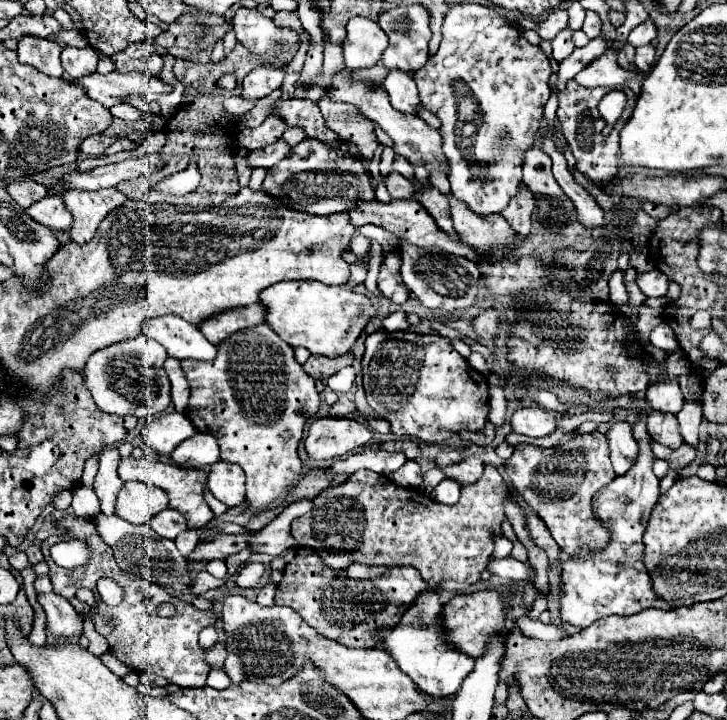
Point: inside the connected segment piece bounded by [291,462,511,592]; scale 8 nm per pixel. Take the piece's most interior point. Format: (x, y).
(368, 520)

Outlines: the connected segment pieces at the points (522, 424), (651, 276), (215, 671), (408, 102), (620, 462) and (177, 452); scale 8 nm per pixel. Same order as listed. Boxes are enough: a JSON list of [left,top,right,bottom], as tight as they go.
[[511,406,557,438],[637,270,669,296],[207,668,231,688],[383,70,419,114],[607,422,637,476],[171,432,219,468]]

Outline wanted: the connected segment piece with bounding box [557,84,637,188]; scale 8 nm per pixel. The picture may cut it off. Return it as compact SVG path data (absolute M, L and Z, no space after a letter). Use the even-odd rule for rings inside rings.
M575 84L575 88L567 88L565 92L557 92L559 96L559 108L557 108L557 118L561 122L563 128L563 136L577 160L575 168L589 178L597 188L601 188L601 184L607 184L611 178L615 178L617 174L617 164L619 164L619 132L625 126L627 116L631 116L633 108L635 108L635 94L631 92L631 98L627 98L627 104L623 108L621 118L615 122L613 130L609 136L603 136L601 130L607 126L607 122L601 118L599 114L599 102L601 98L609 92L609 88L581 88Z

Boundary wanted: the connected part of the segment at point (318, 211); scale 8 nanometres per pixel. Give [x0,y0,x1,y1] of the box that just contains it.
[263,138,375,216]

